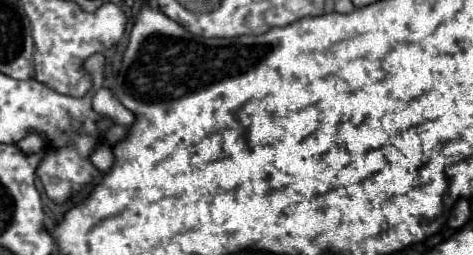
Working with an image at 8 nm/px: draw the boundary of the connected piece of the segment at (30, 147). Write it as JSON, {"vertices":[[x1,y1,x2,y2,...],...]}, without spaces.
{"vertices":[[33,133,33,135,29,135,29,137,25,137,25,139,21,139,21,141,17,141,19,151,23,151,25,155,37,153,37,151,41,151,45,145,47,145,47,141,45,141,43,137,35,135,35,133]]}

